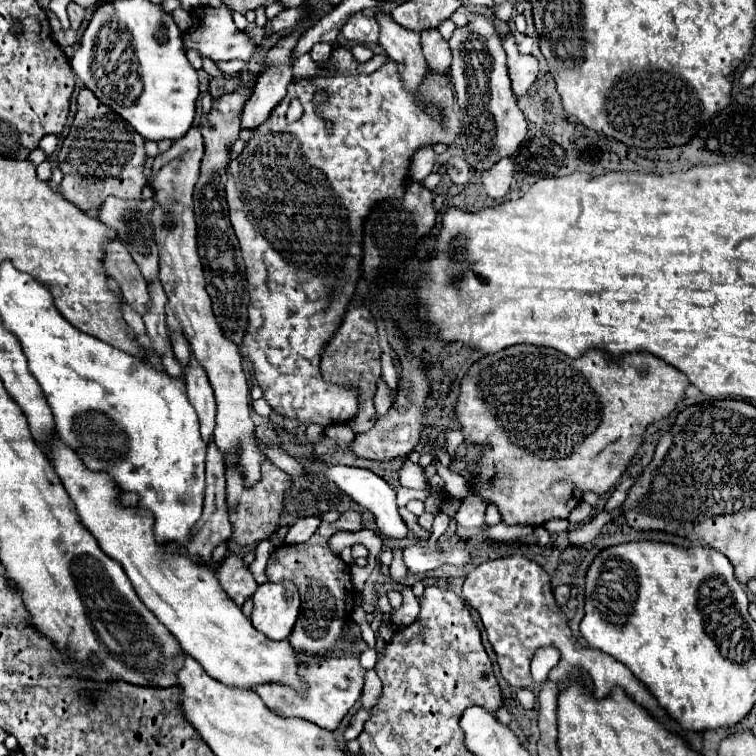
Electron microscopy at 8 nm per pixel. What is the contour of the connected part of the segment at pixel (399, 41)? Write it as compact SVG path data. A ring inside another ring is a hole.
M377 11L375 19L381 27L379 31L379 45L385 49L385 53L397 61L399 73L407 85L409 91L415 91L415 87L421 83L421 79L427 73L427 63L421 53L419 33L407 31L405 27L399 27L395 19L391 19L389 13Z

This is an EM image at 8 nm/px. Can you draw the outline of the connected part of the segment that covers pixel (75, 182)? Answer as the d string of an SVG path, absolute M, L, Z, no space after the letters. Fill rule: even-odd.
M81 87L77 95L75 119L69 135L57 151L57 163L63 171L63 197L89 213L95 213L99 203L103 203L109 195L121 199L141 199L141 189L147 185L143 169L149 159L143 143L145 139L127 121L119 119L119 115L103 105L93 91Z

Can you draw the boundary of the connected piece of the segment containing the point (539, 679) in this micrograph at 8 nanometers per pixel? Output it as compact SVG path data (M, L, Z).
M543 647L535 653L531 661L531 675L535 683L545 683L549 671L557 665L559 661L559 651L555 647Z

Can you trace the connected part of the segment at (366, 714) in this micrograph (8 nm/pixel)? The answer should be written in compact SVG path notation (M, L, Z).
M359 709L353 717L351 717L351 723L347 725L347 729L345 729L345 733L343 733L343 737L345 737L345 741L349 741L349 739L357 739L359 737L359 733L363 731L363 725L365 725L365 721L371 717L371 711L369 709Z

